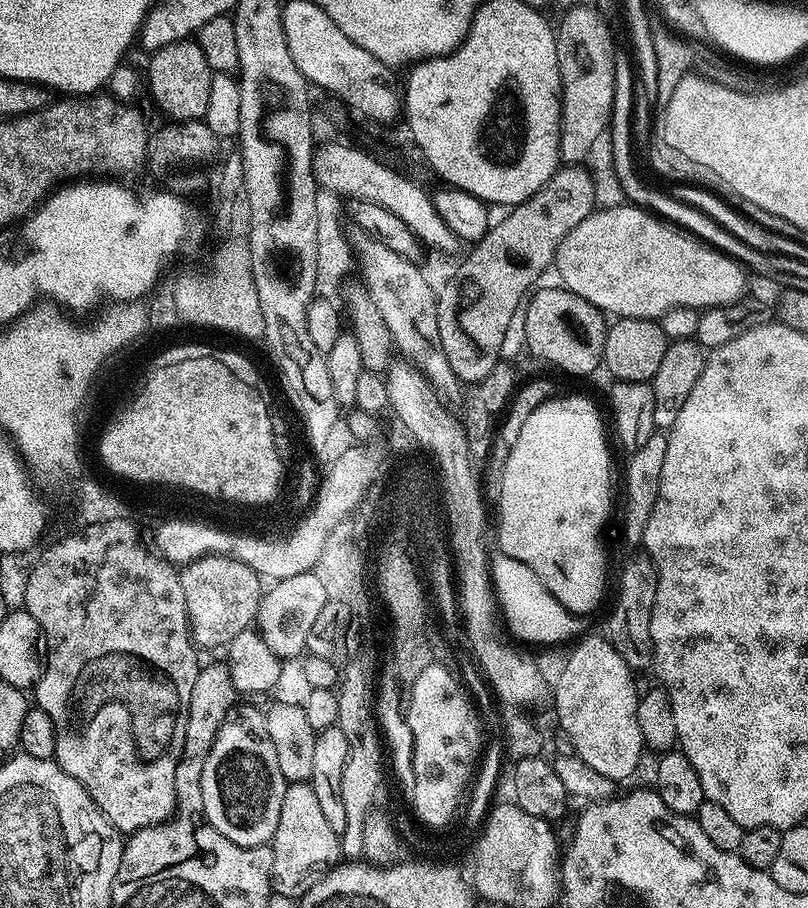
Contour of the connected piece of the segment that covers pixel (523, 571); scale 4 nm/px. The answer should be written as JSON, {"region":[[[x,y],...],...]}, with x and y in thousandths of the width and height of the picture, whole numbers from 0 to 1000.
{"region":[[[623,617],[620,621],[613,622],[611,639],[611,651],[627,695],[640,706],[678,711],[696,709],[700,705],[712,706],[729,695],[729,684],[710,683],[702,674],[697,674],[697,669],[678,656],[673,648],[668,646],[666,635],[660,634],[649,621]]]}

